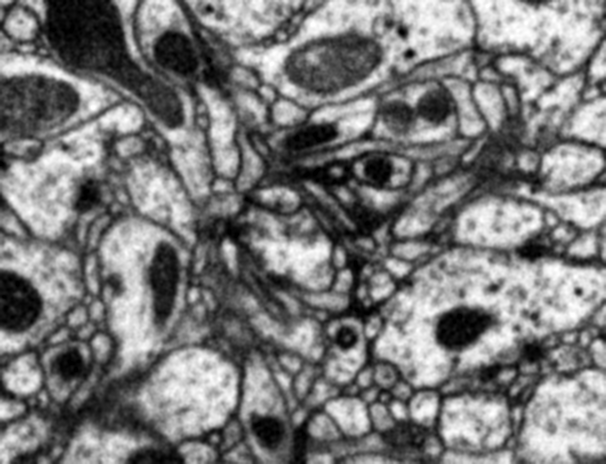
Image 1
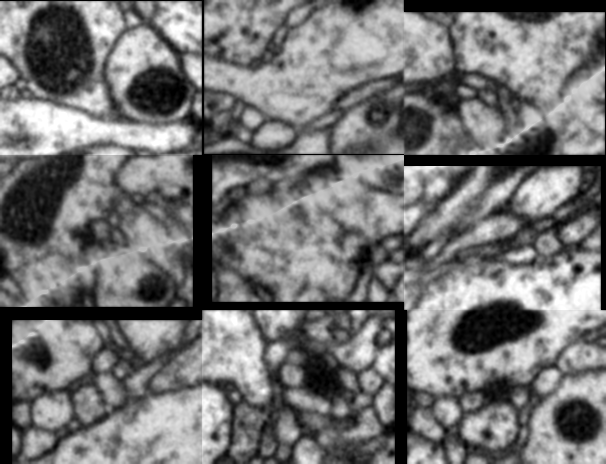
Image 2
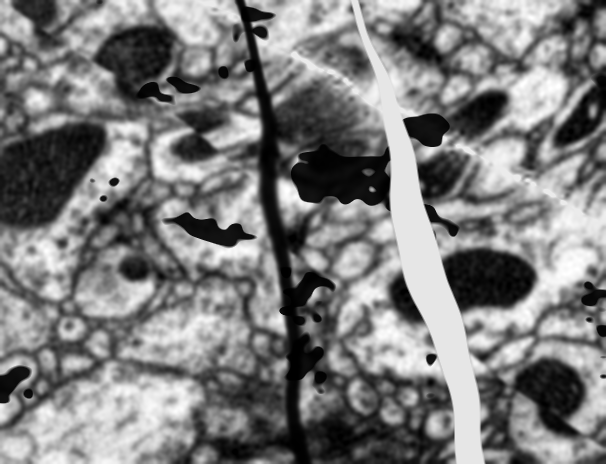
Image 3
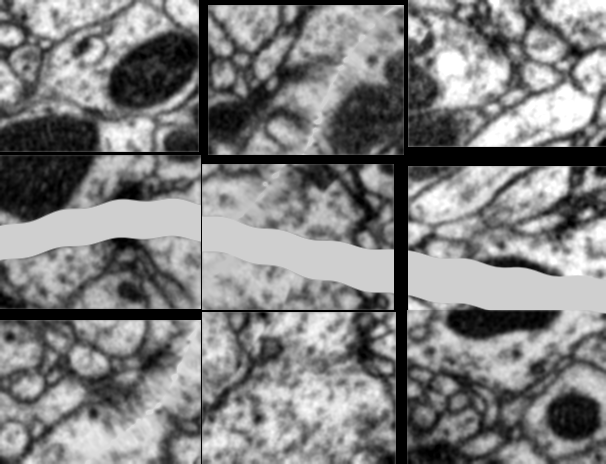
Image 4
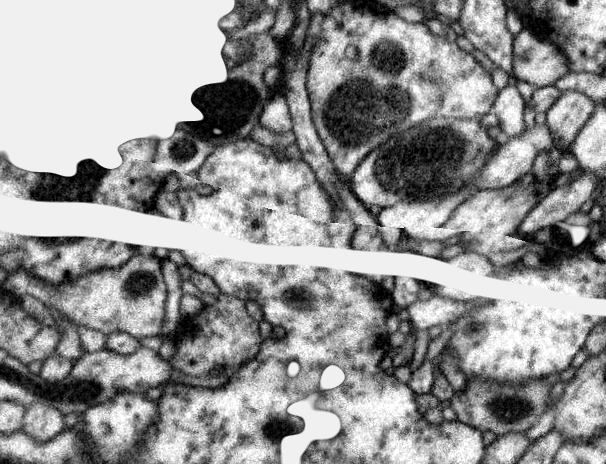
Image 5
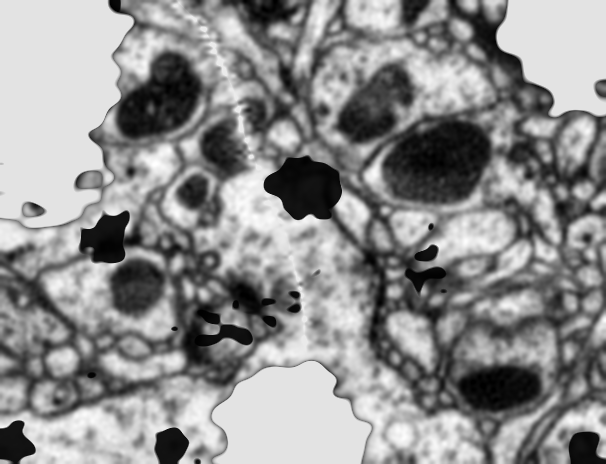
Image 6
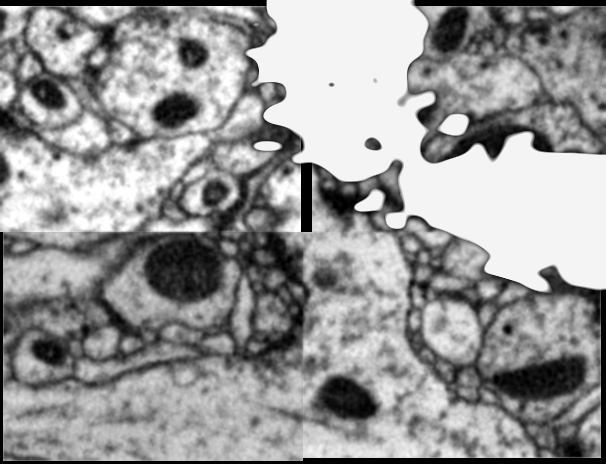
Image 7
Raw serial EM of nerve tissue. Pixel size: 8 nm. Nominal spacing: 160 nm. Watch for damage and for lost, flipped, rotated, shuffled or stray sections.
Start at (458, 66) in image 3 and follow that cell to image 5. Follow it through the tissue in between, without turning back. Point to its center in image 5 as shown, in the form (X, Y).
(537, 62)

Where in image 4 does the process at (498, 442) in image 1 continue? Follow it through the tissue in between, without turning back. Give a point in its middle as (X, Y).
(303, 419)

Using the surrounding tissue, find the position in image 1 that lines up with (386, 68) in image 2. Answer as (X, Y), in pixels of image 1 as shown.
(403, 56)

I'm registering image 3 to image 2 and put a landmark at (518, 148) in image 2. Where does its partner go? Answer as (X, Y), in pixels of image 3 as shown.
(477, 105)

